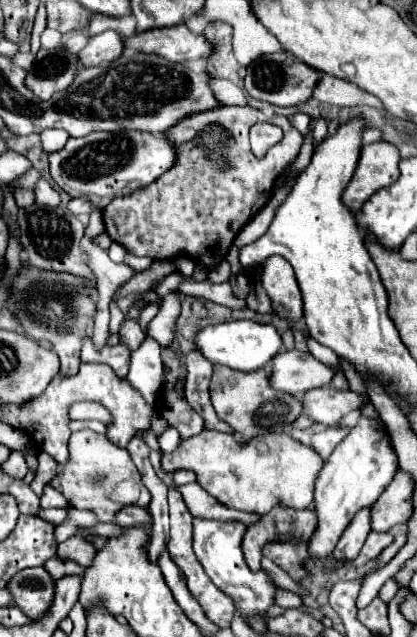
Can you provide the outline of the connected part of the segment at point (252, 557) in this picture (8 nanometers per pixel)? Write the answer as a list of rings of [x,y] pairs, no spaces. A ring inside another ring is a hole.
[[[274,506],[258,522],[250,524],[244,532],[242,552],[252,572],[262,570],[262,546],[268,542],[300,542],[310,540],[318,524],[314,510],[294,510],[286,506]]]

